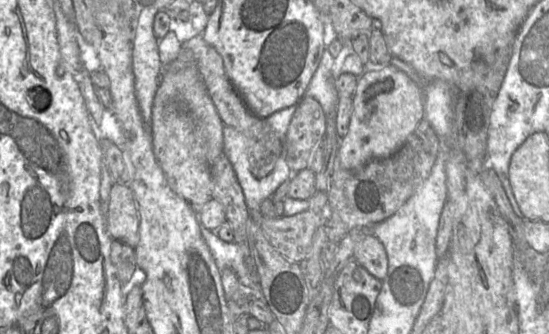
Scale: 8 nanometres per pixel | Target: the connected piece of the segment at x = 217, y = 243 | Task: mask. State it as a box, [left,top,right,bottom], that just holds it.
[201,226,258,287]

